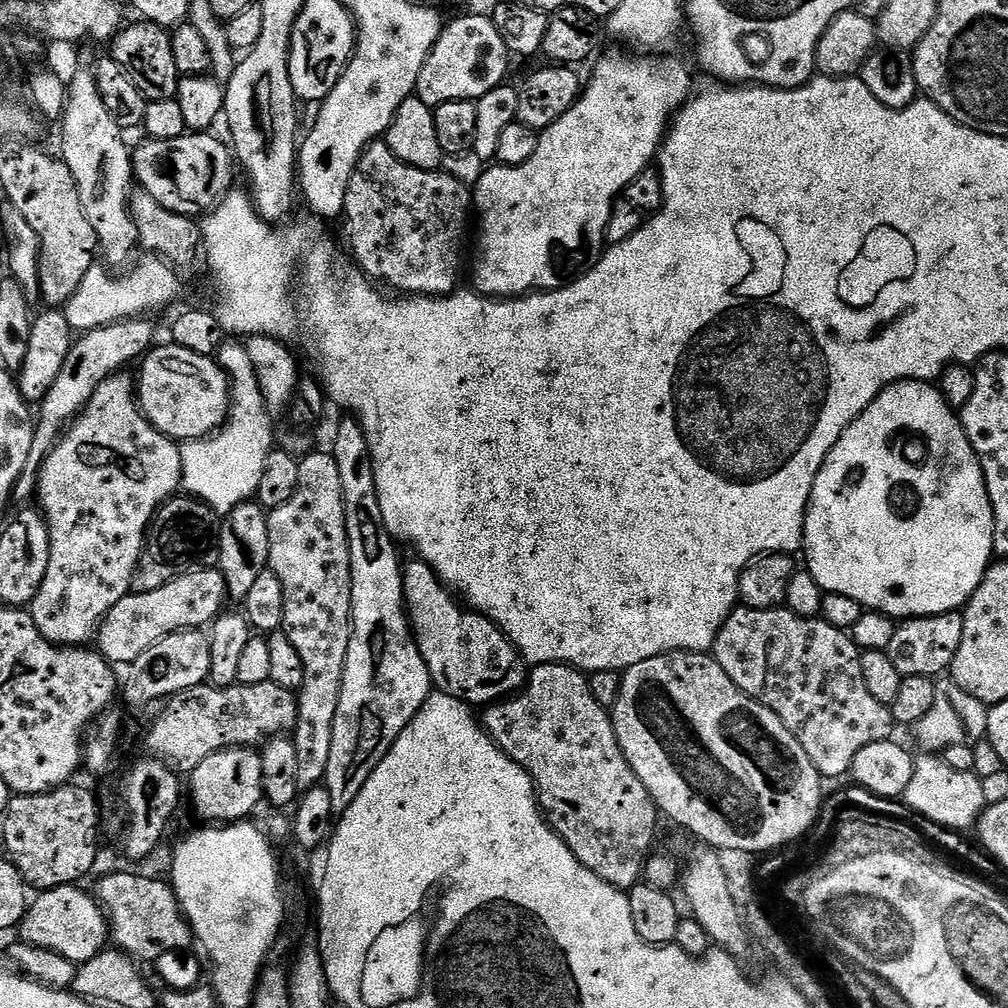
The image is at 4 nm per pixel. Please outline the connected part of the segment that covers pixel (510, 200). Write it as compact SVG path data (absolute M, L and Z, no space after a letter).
M612 52L609 56L601 55L595 61L596 69L592 72L592 77L587 77L583 85L580 97L554 122L550 127L540 132L538 150L534 150L534 156L530 162L522 162L522 166L505 168L503 166L488 166L480 176L476 188L474 184L474 212L480 215L480 241L476 244L476 261L472 264L472 284L471 287L482 296L489 298L515 298L531 293L533 290L551 290L561 287L573 280L577 276L583 276L597 260L600 259L606 248L604 231L610 222L612 213L612 201L623 193L624 187L638 174L642 174L644 168L649 167L657 159L660 145L664 143L665 135L670 127L670 121L675 113L679 112L682 105L689 99L688 92L688 72L676 60L660 60L664 58L644 58L623 56L620 52Z

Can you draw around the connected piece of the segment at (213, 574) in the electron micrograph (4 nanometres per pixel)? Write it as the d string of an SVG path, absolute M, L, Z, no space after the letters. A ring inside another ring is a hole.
M215 567L185 572L166 582L166 586L150 590L150 594L132 592L104 615L104 621L96 629L95 647L109 664L130 665L170 634L211 625L225 607L227 594L226 582Z

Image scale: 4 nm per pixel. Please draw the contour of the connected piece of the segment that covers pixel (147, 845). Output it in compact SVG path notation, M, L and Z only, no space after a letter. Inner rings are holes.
M140 760L132 768L132 773L124 780L124 808L128 811L128 825L124 828L124 852L132 860L144 860L164 840L164 831L180 804L180 780L173 769L169 768L163 760Z

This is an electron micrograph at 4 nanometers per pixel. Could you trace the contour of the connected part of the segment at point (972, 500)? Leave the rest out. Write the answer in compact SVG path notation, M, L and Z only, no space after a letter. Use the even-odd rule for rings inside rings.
M903 380L892 384L882 390L882 394L878 394L878 398L874 398L866 410L862 410L860 417L840 435L838 442L834 442L826 462L822 462L812 487L812 497L808 500L808 513L804 515L802 556L808 559L806 570L814 582L818 582L825 593L846 594L846 598L854 598L861 608L880 612L897 622L911 620L914 616L933 616L963 609L974 590L978 590L989 564L993 563L995 547L994 510L980 469L980 460L970 446L970 438L959 415L948 405L935 383L923 380Z

